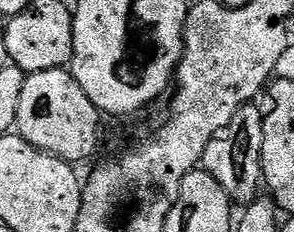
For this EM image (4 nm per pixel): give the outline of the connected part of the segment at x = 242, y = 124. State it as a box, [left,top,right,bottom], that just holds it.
[202,104,263,204]

